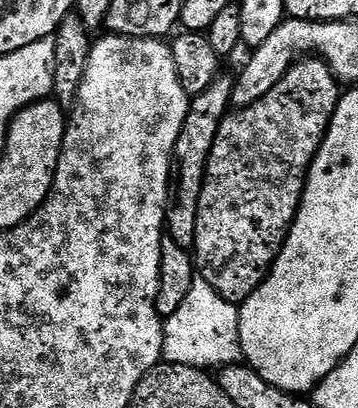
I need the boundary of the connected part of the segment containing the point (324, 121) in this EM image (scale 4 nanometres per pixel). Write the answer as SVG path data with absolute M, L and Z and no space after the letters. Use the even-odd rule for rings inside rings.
M301 58L284 75L282 82L278 82L278 86L274 86L274 90L270 90L270 94L266 94L266 98L262 98L245 108L229 111L228 115L224 117L222 126L218 126L218 138L214 138L214 150L208 155L208 169L204 175L204 185L198 202L198 230L196 231L194 259L199 279L205 280L210 286L214 286L214 290L218 290L218 294L222 294L222 298L226 298L231 304L239 306L243 304L246 298L250 298L250 294L254 294L254 290L258 290L260 283L268 277L272 263L278 258L278 254L288 237L290 226L300 209L300 199L304 193L304 181L308 179L308 167L312 164L313 158L316 157L316 151L320 149L320 144L323 142L328 129L328 123L332 121L332 115L338 106L341 95L341 81L336 79L336 75L332 73L325 60L322 58Z

